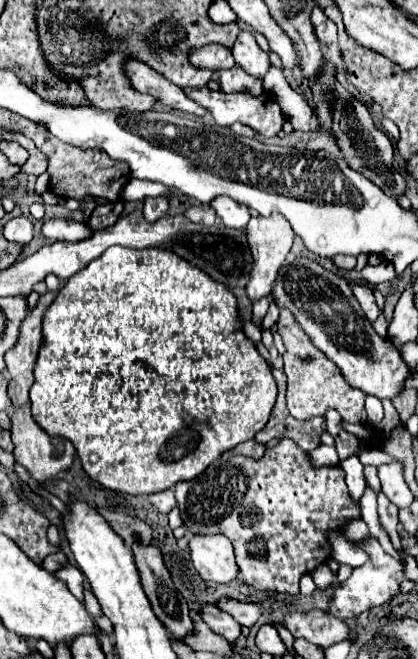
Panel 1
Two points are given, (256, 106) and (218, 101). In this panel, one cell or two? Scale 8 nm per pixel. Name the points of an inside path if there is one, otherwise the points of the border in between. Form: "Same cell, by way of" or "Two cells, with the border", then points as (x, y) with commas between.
Same cell, by way of (222, 108)

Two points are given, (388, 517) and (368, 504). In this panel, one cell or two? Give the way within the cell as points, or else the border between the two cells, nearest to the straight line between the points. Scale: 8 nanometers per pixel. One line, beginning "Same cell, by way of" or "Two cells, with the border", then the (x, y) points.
Two cells, with the border (377, 496), (378, 513), (381, 528), (383, 528), (385, 532), (388, 532), (389, 540), (392, 542), (393, 548), (396, 548), (399, 552)

